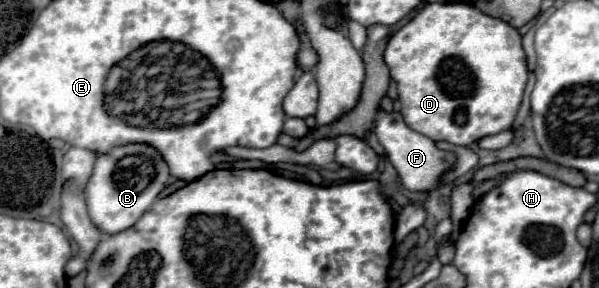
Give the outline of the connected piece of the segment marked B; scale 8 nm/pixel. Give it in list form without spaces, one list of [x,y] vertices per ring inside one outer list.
[[[127,143],[99,155],[93,175],[89,177],[85,187],[87,209],[93,225],[103,233],[119,233],[129,229],[153,205],[157,195],[165,189],[167,179],[167,163],[151,145]]]

